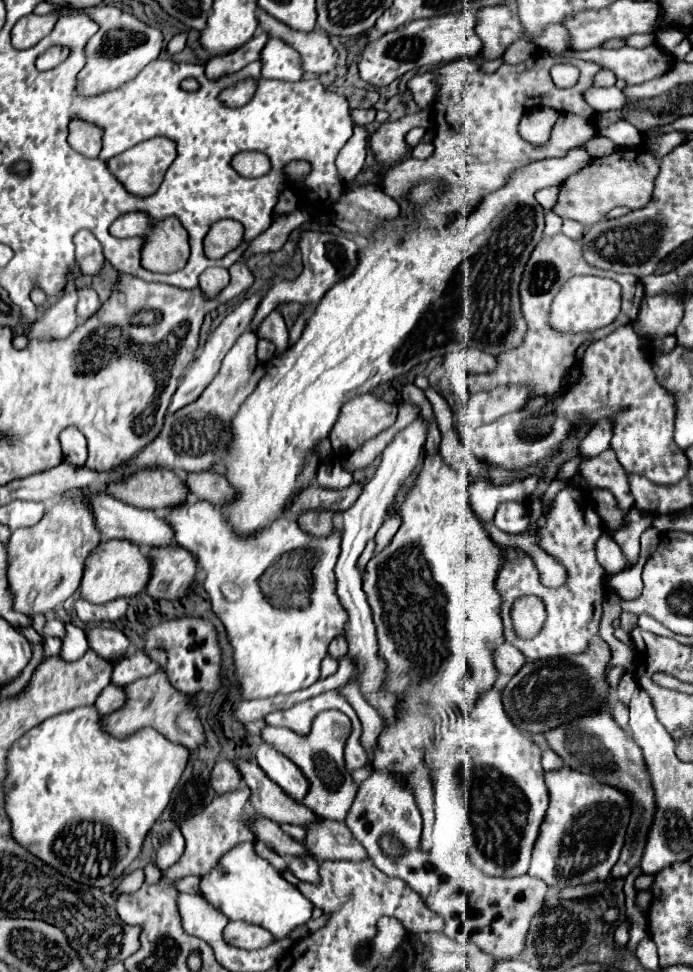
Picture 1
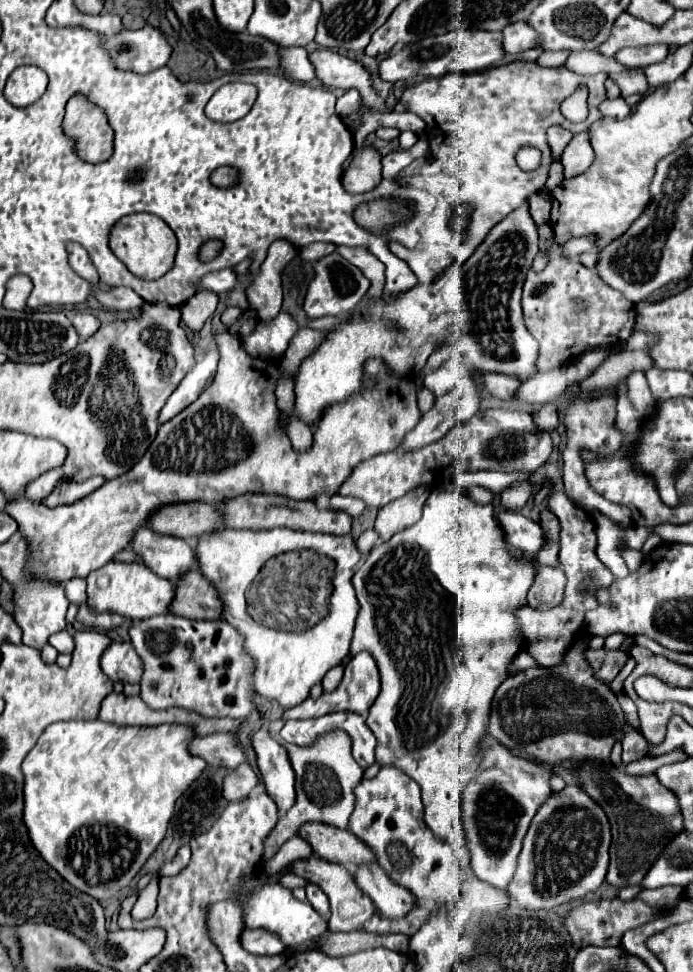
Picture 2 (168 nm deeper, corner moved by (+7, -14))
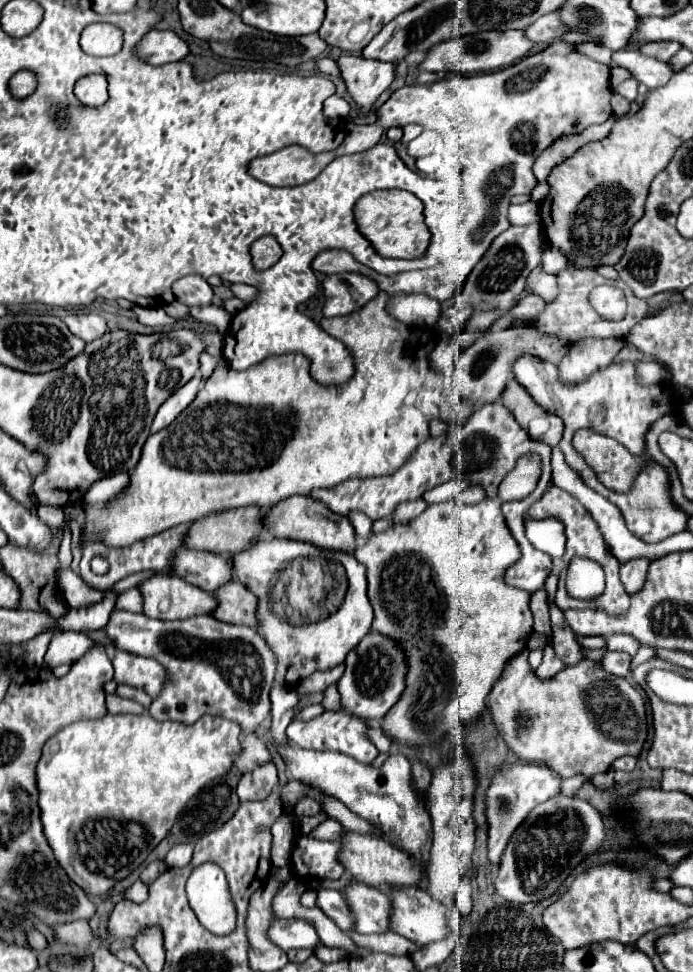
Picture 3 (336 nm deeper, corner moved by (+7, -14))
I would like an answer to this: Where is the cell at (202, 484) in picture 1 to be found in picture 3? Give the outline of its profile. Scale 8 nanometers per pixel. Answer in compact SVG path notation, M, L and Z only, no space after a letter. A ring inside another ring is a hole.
M289 496L275 506L271 506L261 518L265 522L265 532L273 538L291 538L291 540L303 540L311 542L315 546L327 548L327 550L341 550L341 552L353 552L355 546L355 530L347 516L331 512L327 506L321 506L321 502L313 500L311 496Z

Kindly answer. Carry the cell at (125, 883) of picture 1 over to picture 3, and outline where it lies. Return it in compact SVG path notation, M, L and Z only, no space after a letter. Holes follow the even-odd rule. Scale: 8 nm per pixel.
M155 860L155 862L151 862L143 872L141 872L141 882L143 884L151 884L161 872L165 872L167 870L167 866L165 866L165 862L163 860Z

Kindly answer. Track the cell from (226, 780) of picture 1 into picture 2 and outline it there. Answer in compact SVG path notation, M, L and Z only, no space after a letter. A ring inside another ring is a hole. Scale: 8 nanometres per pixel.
M243 764L239 766L237 770L233 770L225 782L223 782L223 796L229 800L229 802L239 802L241 798L247 798L249 792L259 784L259 776L257 772L249 766L249 764Z

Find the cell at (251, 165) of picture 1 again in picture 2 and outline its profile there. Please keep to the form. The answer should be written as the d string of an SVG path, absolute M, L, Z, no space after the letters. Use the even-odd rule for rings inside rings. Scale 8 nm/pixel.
M223 166L223 168L217 168L217 170L213 172L211 182L217 184L217 186L231 186L231 184L235 182L235 178L237 178L237 172L235 172L233 168Z

